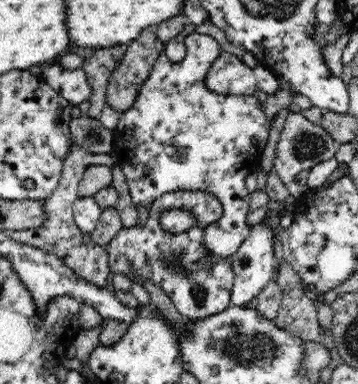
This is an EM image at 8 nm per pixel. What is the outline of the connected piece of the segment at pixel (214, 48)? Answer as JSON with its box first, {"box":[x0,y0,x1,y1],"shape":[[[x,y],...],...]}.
{"box":[111,32,274,257],"shape":[[[192,32],[184,39],[186,55],[179,62],[171,62],[163,47],[158,49],[158,58],[143,83],[134,107],[121,114],[115,127],[114,144],[111,154],[118,159],[121,171],[125,174],[132,202],[136,207],[151,209],[153,201],[163,193],[175,191],[207,191],[221,202],[223,213],[220,220],[213,224],[215,233],[203,235],[204,252],[215,257],[235,255],[240,245],[247,239],[251,228],[247,226],[250,193],[245,188],[247,175],[260,168],[265,144],[269,139],[274,119],[265,115],[259,99],[251,95],[220,95],[206,87],[205,77],[222,53],[221,46],[211,36]]]}

